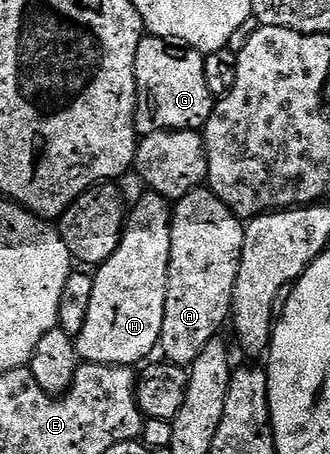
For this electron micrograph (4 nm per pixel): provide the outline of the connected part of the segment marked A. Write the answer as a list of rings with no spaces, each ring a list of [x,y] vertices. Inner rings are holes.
[[[208,189],[176,200],[172,213],[171,261],[159,351],[168,362],[188,369],[203,353],[203,345],[222,334],[221,326],[230,318],[245,228],[232,209]]]

